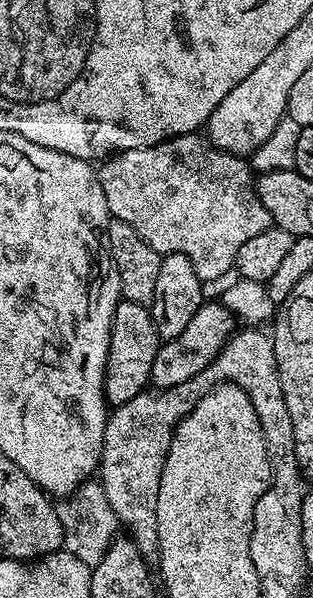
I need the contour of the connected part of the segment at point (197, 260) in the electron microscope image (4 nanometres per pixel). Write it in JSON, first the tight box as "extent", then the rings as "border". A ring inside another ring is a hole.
{"extent":[97,134,272,281],"border":[[[197,134],[178,135],[151,147],[119,151],[109,156],[97,172],[111,216],[124,221],[124,225],[132,225],[132,229],[136,229],[136,233],[140,233],[158,255],[186,255],[198,278],[205,281],[231,270],[236,253],[240,253],[240,245],[256,237],[256,233],[264,233],[264,229],[272,224],[268,209],[264,209],[258,196],[251,164],[241,155],[228,155],[217,147],[211,147],[209,142],[202,140],[201,143],[198,138]]]}

